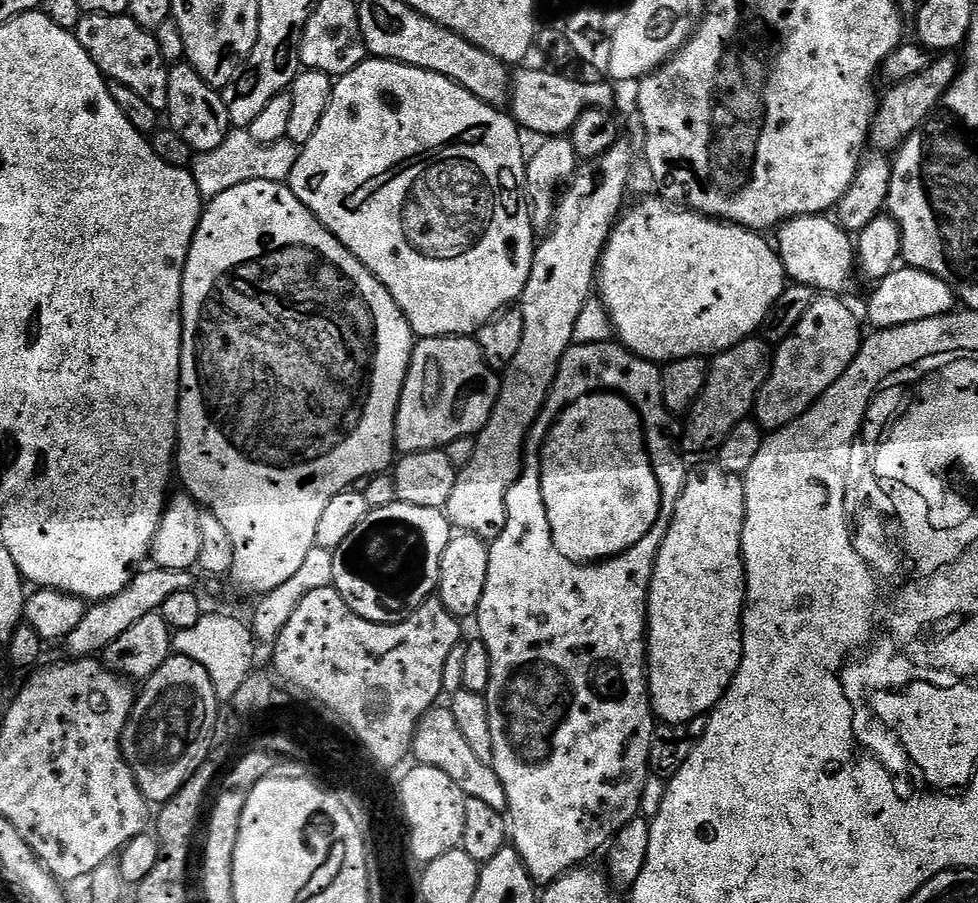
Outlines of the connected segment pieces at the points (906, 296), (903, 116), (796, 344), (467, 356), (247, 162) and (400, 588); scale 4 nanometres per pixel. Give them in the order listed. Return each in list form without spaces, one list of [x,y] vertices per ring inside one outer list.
[[[907,266],[897,267],[885,280],[875,285],[868,300],[868,320],[876,330],[898,328],[930,318],[949,315],[957,307],[955,292],[948,284],[929,272]]]
[[[944,54],[933,59],[922,74],[901,84],[893,84],[887,89],[888,93],[885,96],[883,93],[876,110],[876,117],[872,119],[870,144],[871,147],[876,147],[873,149],[884,154],[899,149],[900,145],[932,115],[944,92],[956,81],[956,76],[960,73],[961,61],[957,57],[955,60],[954,57],[952,54]]]
[[[820,294],[812,301],[806,318],[798,324],[794,334],[775,349],[772,372],[756,398],[754,419],[765,433],[779,432],[806,414],[854,362],[860,352],[862,335],[856,316],[832,294]]]
[[[430,336],[413,347],[412,361],[400,405],[396,411],[396,446],[401,453],[434,452],[447,449],[458,438],[475,437],[488,425],[496,400],[500,397],[502,380],[484,360],[479,343],[467,336]]]
[[[232,130],[222,146],[209,152],[193,155],[190,171],[198,186],[201,197],[205,201],[218,198],[218,194],[226,194],[226,190],[234,190],[234,186],[242,186],[242,182],[278,182],[291,181],[294,162],[298,162],[300,148],[287,138],[273,144],[259,144],[246,130]]]
[[[397,502],[390,506],[382,506],[381,508],[373,508],[369,511],[368,517],[360,523],[358,530],[354,530],[354,534],[350,534],[350,538],[346,538],[346,542],[342,542],[342,546],[335,549],[335,556],[333,558],[334,574],[331,587],[336,589],[336,593],[346,602],[346,606],[350,606],[350,610],[354,610],[354,614],[358,614],[370,622],[378,622],[379,624],[397,624],[398,622],[402,622],[406,618],[413,616],[427,600],[433,599],[434,593],[439,589],[442,554],[449,542],[452,541],[453,535],[454,529],[449,524],[447,515],[439,508],[410,506],[403,502]]]

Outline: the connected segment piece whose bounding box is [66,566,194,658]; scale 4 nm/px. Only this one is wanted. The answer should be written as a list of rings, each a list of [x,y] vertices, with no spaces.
[[[155,566],[145,567],[137,572],[135,578],[126,586],[126,590],[122,590],[109,600],[93,603],[85,611],[82,622],[78,622],[74,634],[70,634],[66,641],[68,652],[72,655],[69,657],[99,657],[114,642],[118,642],[118,638],[122,638],[122,634],[126,634],[126,630],[130,630],[136,622],[146,618],[151,612],[160,612],[168,598],[174,594],[193,591],[192,578],[192,572],[166,570]]]

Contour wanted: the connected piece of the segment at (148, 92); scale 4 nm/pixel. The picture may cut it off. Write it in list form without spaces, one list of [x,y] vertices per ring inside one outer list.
[[[81,15],[74,29],[77,42],[90,54],[94,66],[111,83],[126,86],[126,90],[134,90],[142,102],[154,106],[154,110],[164,114],[168,110],[168,69],[170,65],[162,58],[162,50],[158,50],[158,42],[153,33],[146,31],[132,17]]]

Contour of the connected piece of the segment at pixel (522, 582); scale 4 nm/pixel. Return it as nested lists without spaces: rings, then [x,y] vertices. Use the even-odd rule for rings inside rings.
[[[616,342],[573,343],[562,358],[556,380],[548,392],[548,401],[544,403],[544,408],[538,414],[528,435],[528,440],[524,443],[524,466],[520,470],[520,477],[516,479],[514,486],[510,486],[510,490],[506,494],[506,526],[502,530],[502,534],[498,534],[498,538],[491,541],[488,550],[490,570],[486,570],[486,590],[482,590],[482,602],[476,611],[474,623],[476,623],[477,630],[480,631],[477,632],[478,638],[486,646],[486,654],[490,654],[490,686],[486,693],[486,699],[490,714],[490,735],[494,738],[494,758],[491,766],[497,772],[497,776],[506,790],[511,847],[518,850],[526,870],[532,875],[533,881],[540,886],[550,885],[572,869],[587,865],[591,861],[588,859],[599,848],[604,850],[611,845],[612,839],[622,830],[622,826],[626,826],[632,819],[641,815],[642,794],[650,775],[648,767],[650,746],[658,727],[657,717],[652,711],[652,699],[648,693],[648,591],[654,574],[654,562],[658,558],[658,550],[670,530],[676,503],[678,498],[682,498],[682,490],[686,486],[690,471],[689,465],[684,465],[684,460],[680,457],[681,449],[678,444],[678,449],[676,449],[676,444],[672,441],[672,432],[668,429],[668,419],[670,419],[670,413],[662,398],[662,372],[653,361],[635,356],[633,352]],[[605,390],[615,392],[630,401],[636,407],[636,413],[640,416],[641,422],[644,423],[644,443],[648,445],[648,457],[652,459],[652,469],[658,478],[660,487],[660,513],[658,522],[652,527],[650,534],[646,534],[646,538],[642,538],[642,542],[634,542],[634,546],[630,546],[630,550],[617,556],[611,556],[609,560],[601,560],[594,564],[579,564],[566,558],[566,554],[562,554],[558,550],[558,546],[554,546],[550,518],[546,518],[546,502],[542,502],[540,453],[544,451],[548,431],[566,408],[584,396]]]

